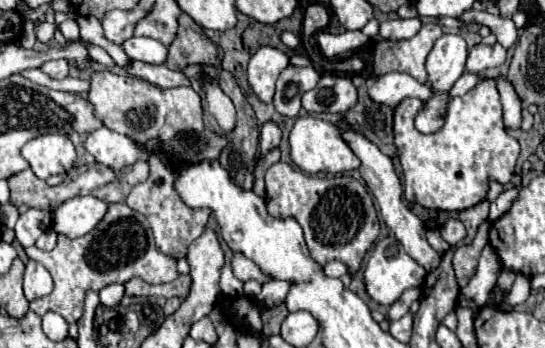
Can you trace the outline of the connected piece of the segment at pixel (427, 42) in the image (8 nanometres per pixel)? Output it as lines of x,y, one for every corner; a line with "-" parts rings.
426,21
420,33
408,41
388,41
388,47
386,47
386,41
384,45
380,41
376,45
376,55
374,55
374,73
384,75
390,71
402,71
412,75
420,83
426,83
424,63
436,39
440,39
442,35
444,31
440,29
438,23

